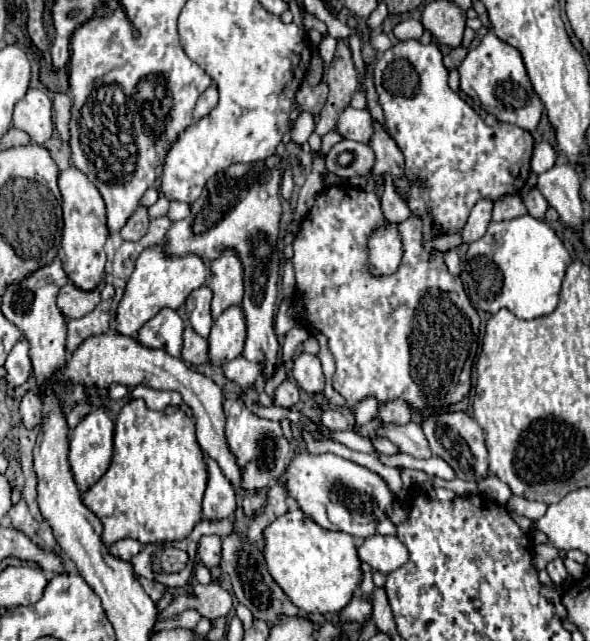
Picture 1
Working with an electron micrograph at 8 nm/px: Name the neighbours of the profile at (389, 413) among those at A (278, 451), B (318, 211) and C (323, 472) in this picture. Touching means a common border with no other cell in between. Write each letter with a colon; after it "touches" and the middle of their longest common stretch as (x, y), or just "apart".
A: apart
B: touches (397, 399)
C: apart

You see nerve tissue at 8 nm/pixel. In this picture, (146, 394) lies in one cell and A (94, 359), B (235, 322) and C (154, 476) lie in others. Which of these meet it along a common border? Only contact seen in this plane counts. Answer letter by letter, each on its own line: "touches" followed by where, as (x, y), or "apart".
A: touches (160, 390)
B: apart
C: touches (151, 408)

